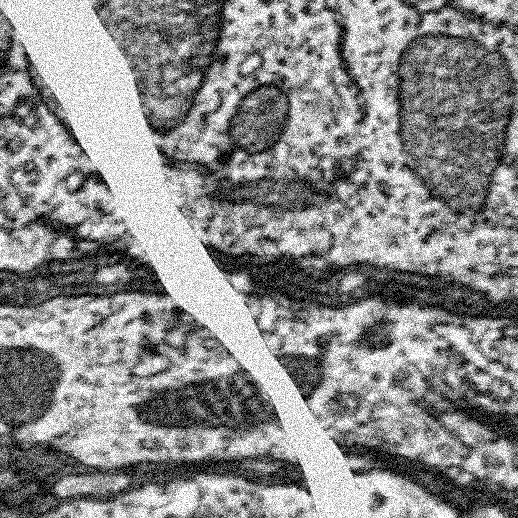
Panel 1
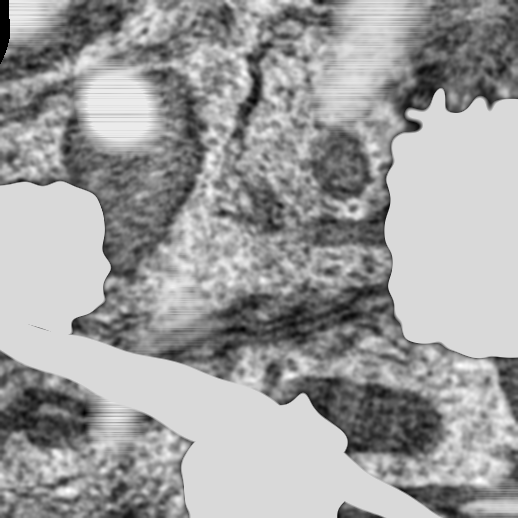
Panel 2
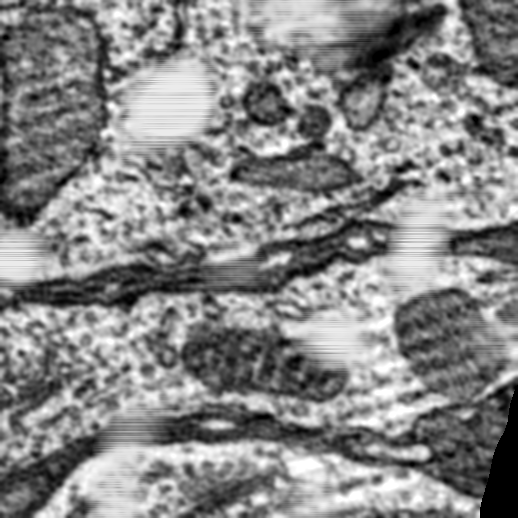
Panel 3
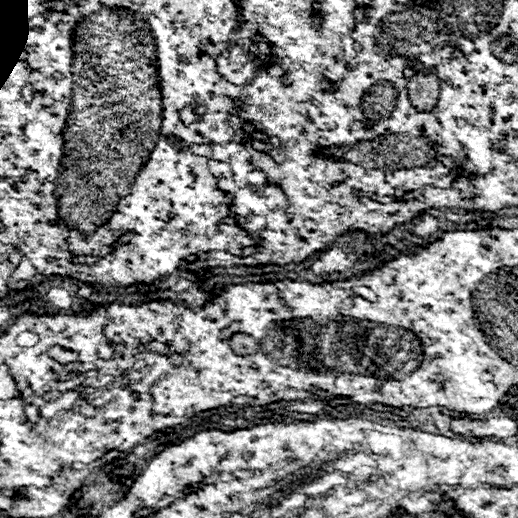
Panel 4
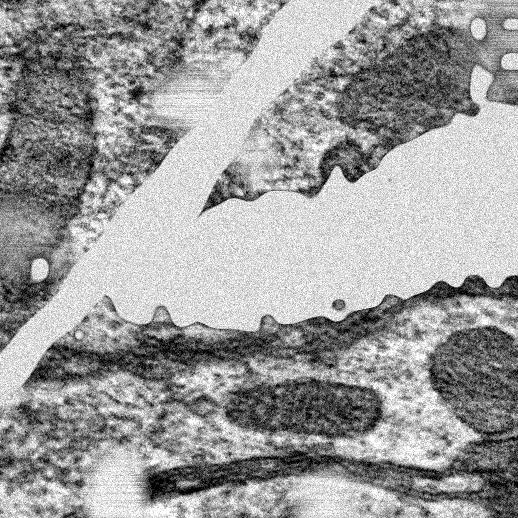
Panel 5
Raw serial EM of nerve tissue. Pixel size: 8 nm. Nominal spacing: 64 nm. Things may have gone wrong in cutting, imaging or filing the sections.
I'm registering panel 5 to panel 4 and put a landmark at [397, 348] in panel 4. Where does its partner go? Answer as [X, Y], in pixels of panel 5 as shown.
[352, 407]

